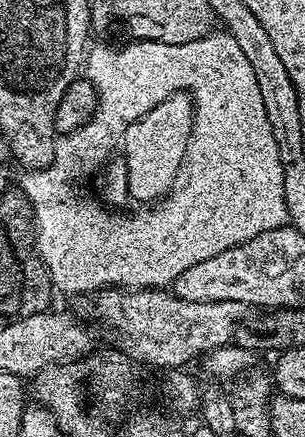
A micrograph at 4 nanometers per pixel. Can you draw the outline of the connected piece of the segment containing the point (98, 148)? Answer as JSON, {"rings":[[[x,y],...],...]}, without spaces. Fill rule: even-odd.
{"rings":[[[213,33],[202,37],[198,41],[186,41],[182,45],[166,45],[165,43],[150,43],[147,41],[128,41],[125,47],[115,51],[112,47],[93,46],[86,55],[86,78],[96,90],[96,112],[78,130],[68,135],[60,135],[54,149],[54,159],[48,167],[41,171],[28,171],[25,174],[22,190],[27,195],[32,206],[32,218],[34,220],[34,242],[36,250],[40,252],[46,269],[52,278],[53,288],[58,283],[64,283],[64,279],[92,279],[92,283],[104,284],[104,279],[136,279],[136,283],[145,283],[148,289],[164,289],[171,285],[190,265],[198,265],[198,261],[206,261],[208,257],[214,257],[231,247],[237,247],[240,243],[250,241],[258,237],[258,233],[266,233],[270,229],[278,229],[289,222],[288,210],[286,209],[286,197],[282,189],[282,161],[278,161],[278,145],[274,145],[274,133],[270,129],[270,121],[266,121],[266,109],[262,105],[262,97],[258,93],[258,85],[254,81],[254,73],[250,69],[250,61],[238,49],[238,41],[226,33]],[[187,92],[191,96],[192,107],[195,111],[192,125],[192,135],[188,139],[186,158],[186,173],[188,180],[184,187],[177,186],[163,201],[157,202],[151,209],[153,211],[140,211],[127,219],[124,213],[113,213],[99,198],[92,195],[80,195],[80,183],[88,179],[92,174],[99,172],[107,164],[112,151],[117,150],[118,144],[123,140],[124,131],[136,119],[150,113],[160,102],[166,101],[172,94]]]}

